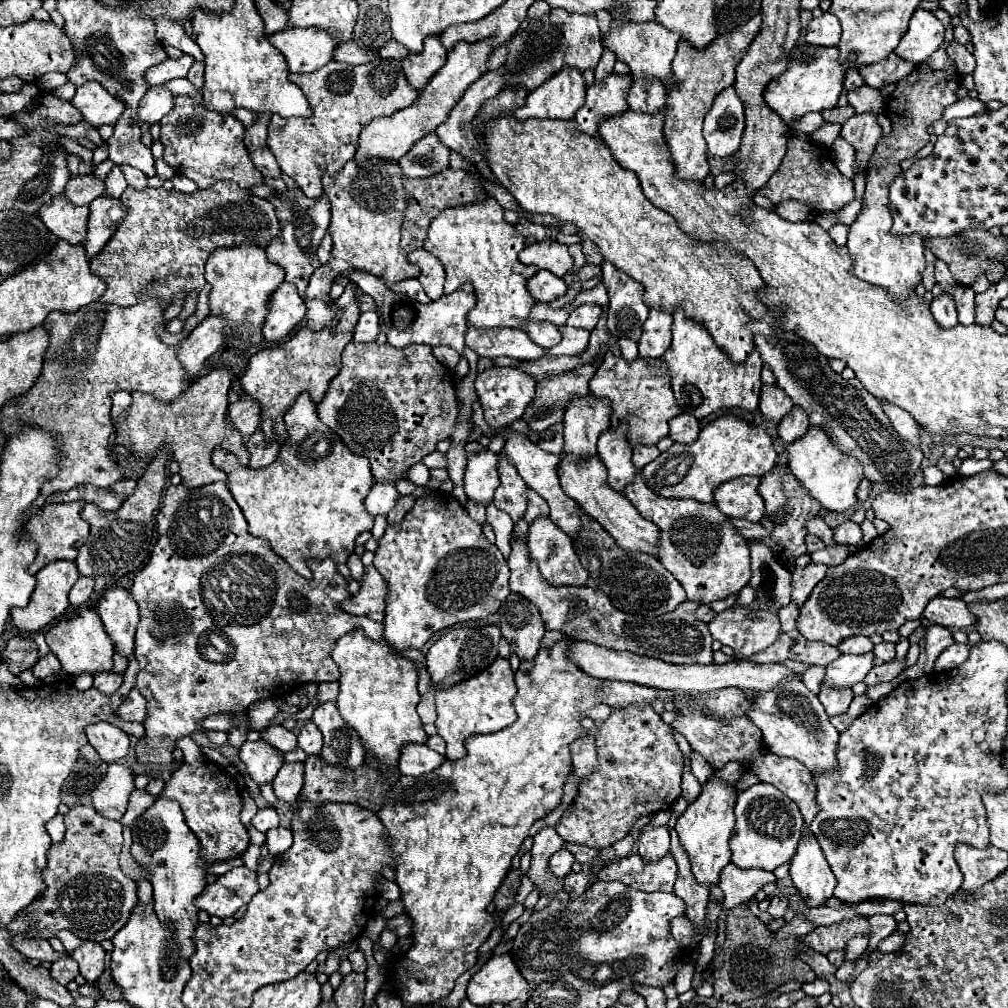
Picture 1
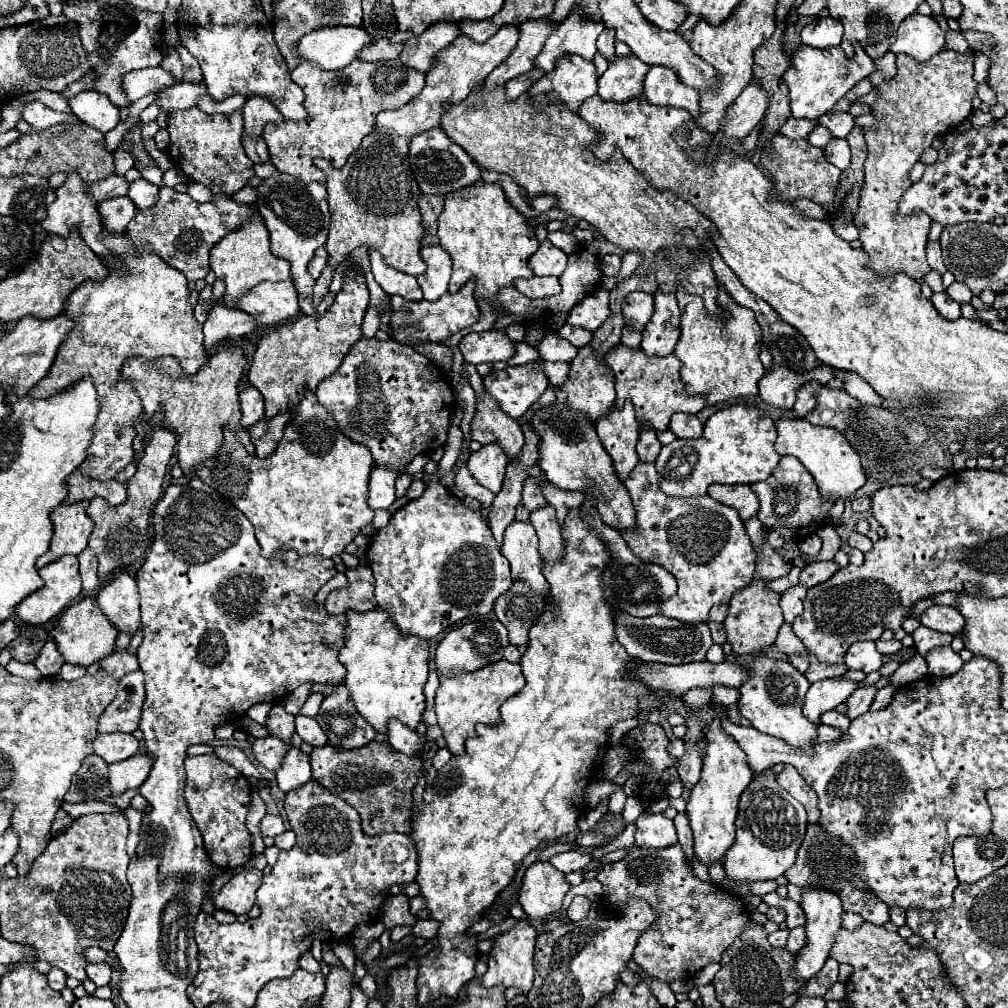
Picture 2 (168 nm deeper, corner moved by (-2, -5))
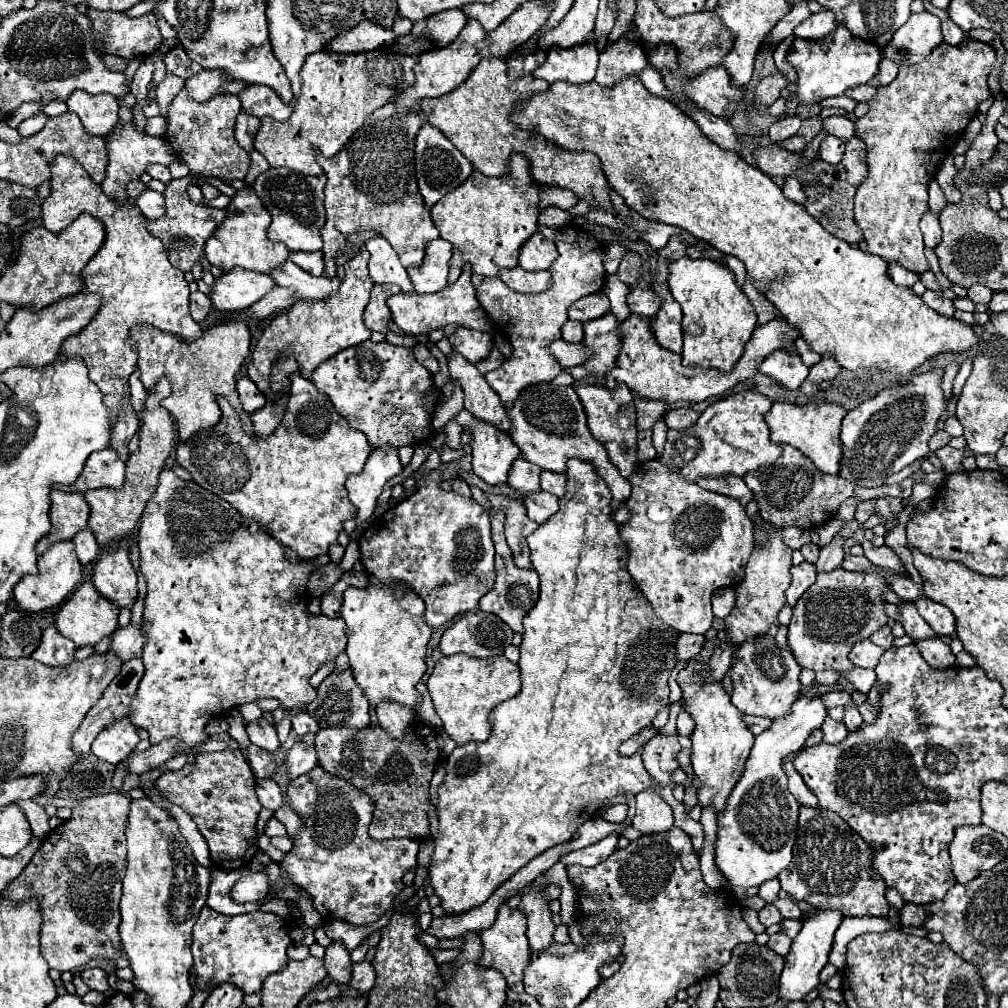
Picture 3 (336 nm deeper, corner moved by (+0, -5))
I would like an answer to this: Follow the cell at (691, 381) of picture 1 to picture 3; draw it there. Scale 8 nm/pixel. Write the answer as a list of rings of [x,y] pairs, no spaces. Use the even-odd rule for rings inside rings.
[[[682,257],[670,263],[668,285],[684,313],[682,365],[730,373],[756,329],[756,311],[748,297],[738,289],[734,273],[710,259]]]

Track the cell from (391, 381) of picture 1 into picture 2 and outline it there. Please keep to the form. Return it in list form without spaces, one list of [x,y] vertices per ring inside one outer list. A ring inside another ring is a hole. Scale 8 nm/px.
[[[376,337],[360,339],[358,343],[354,343],[338,371],[320,381],[316,397],[332,413],[344,435],[348,435],[356,443],[364,443],[372,451],[376,465],[394,467],[398,471],[404,471],[404,467],[416,455],[432,451],[438,445],[442,447],[446,443],[450,417],[456,405],[454,391],[442,369],[438,369],[430,359],[408,345],[396,343],[394,339],[378,341]]]

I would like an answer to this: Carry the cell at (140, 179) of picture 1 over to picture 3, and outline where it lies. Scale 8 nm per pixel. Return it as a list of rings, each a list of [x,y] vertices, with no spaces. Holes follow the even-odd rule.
[[[152,189],[142,191],[142,195],[136,199],[136,205],[140,207],[146,219],[158,219],[164,215],[164,195]]]

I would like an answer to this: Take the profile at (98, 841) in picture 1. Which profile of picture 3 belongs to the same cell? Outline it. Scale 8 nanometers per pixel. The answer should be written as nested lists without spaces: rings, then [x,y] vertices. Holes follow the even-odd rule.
[[[120,793],[96,795],[84,801],[80,809],[72,811],[72,817],[58,825],[54,831],[46,835],[40,849],[32,857],[32,861],[24,867],[22,875],[14,879],[2,893],[6,899],[16,903],[36,899],[40,903],[42,913],[42,929],[40,929],[40,951],[46,963],[58,971],[72,971],[76,985],[76,995],[82,997],[86,993],[86,985],[80,977],[82,967],[98,955],[110,957],[118,967],[128,967],[128,959],[120,949],[118,925],[120,925],[120,897],[122,897],[122,879],[126,873],[126,819],[128,819],[130,801]]]

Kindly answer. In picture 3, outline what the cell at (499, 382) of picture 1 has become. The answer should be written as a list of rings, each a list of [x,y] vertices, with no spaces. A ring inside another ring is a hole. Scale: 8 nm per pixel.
[[[562,227],[556,233],[556,247],[560,257],[554,261],[554,265],[548,269],[552,273],[552,287],[544,293],[530,293],[522,295],[512,289],[506,289],[506,283],[500,281],[500,277],[488,277],[482,281],[482,285],[476,289],[476,297],[482,303],[482,307],[488,311],[488,316],[494,322],[497,330],[508,333],[510,345],[512,345],[512,357],[506,359],[498,369],[486,373],[488,385],[500,395],[502,403],[510,405],[518,395],[534,385],[552,381],[558,373],[562,373],[560,363],[548,353],[548,345],[554,339],[560,339],[560,329],[566,323],[568,307],[604,287],[606,273],[602,265],[604,247],[594,237],[590,237],[582,227]]]

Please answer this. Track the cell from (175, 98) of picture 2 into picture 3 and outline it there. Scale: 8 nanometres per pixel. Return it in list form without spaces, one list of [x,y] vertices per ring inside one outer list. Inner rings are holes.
[[[204,69],[198,75],[186,79],[186,89],[188,89],[190,97],[198,103],[206,103],[220,93],[238,95],[244,87],[246,87],[246,83],[242,85],[238,81],[226,81],[222,71],[218,71],[218,69],[212,69],[212,71]]]

